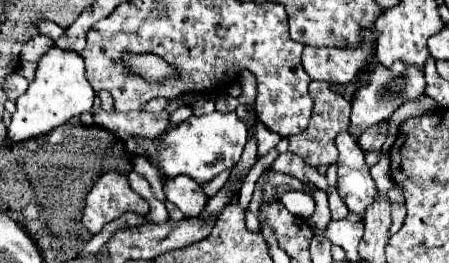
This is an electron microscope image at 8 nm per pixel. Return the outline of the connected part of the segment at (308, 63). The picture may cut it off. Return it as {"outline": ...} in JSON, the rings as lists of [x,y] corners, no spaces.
{"outline":[[[373,27],[363,29],[363,41],[357,47],[305,47],[303,49],[303,67],[307,75],[315,81],[327,83],[351,83],[357,79],[361,67],[371,59],[375,51],[375,35]]]}

